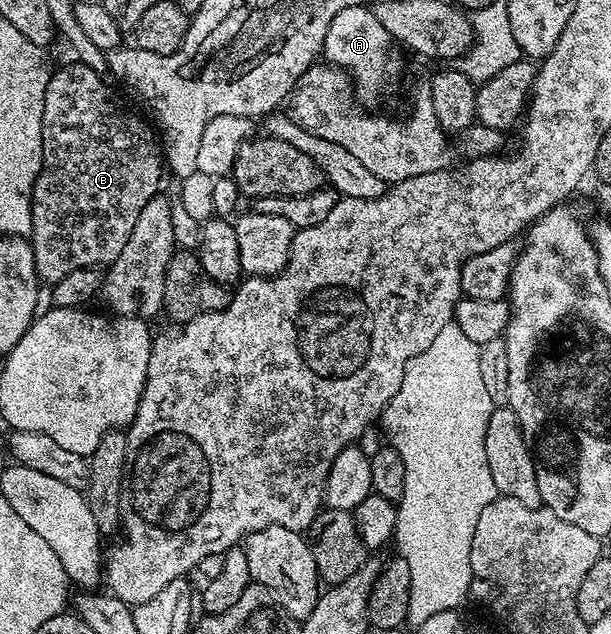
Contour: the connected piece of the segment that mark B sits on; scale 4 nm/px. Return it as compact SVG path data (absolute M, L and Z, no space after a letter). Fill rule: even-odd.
M78 62L56 67L45 90L43 111L43 169L31 195L31 249L40 281L54 286L73 270L109 266L125 250L145 204L160 195L165 176L165 156L157 132L146 119L134 116L123 100L103 81L100 73Z

